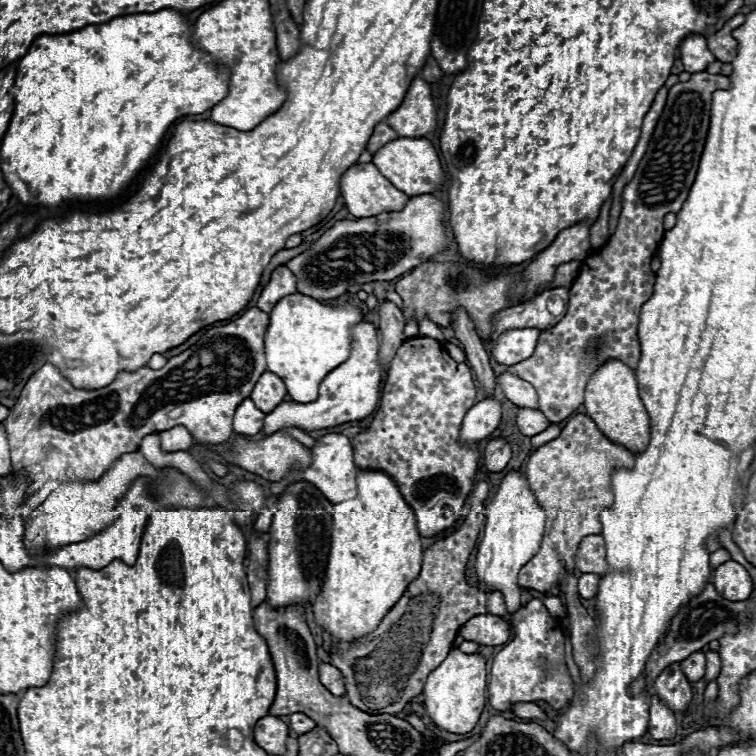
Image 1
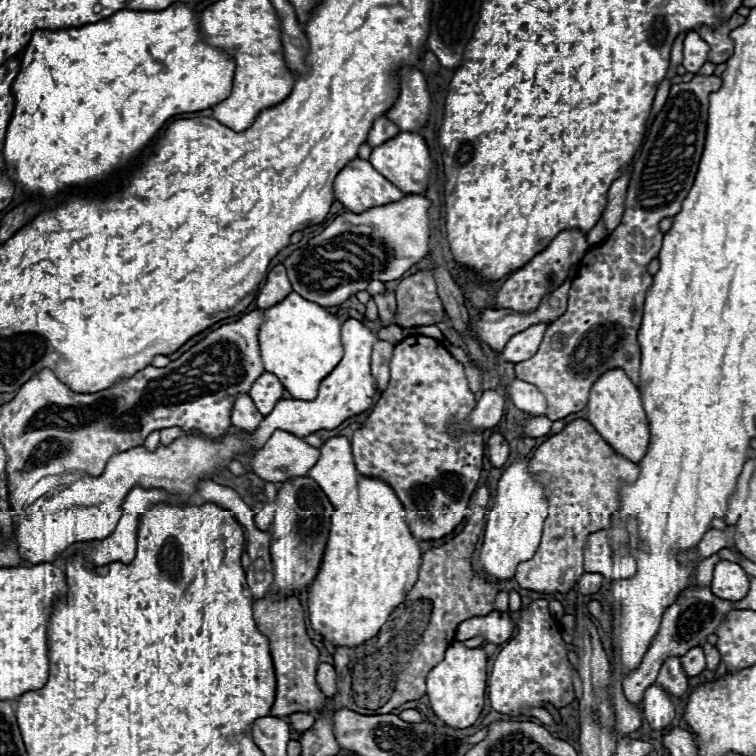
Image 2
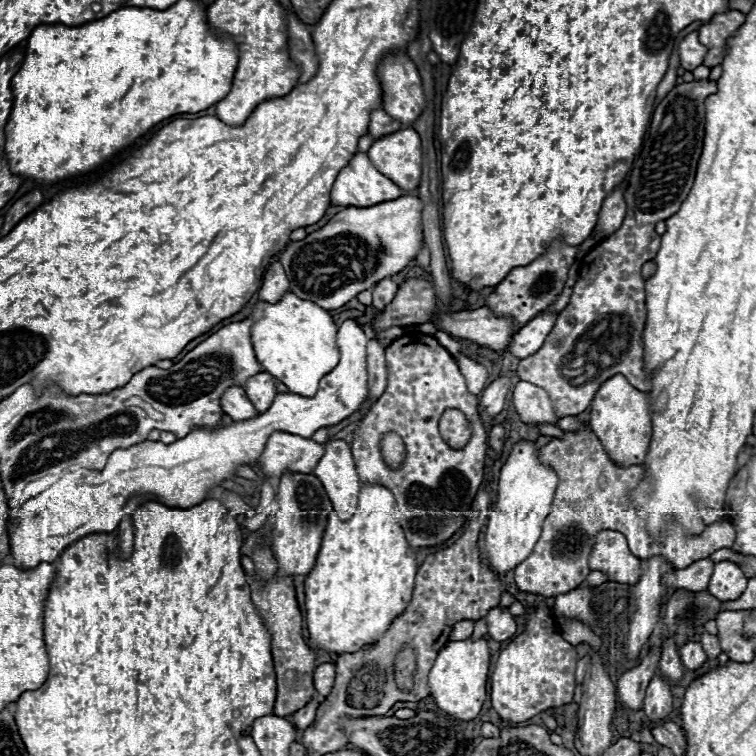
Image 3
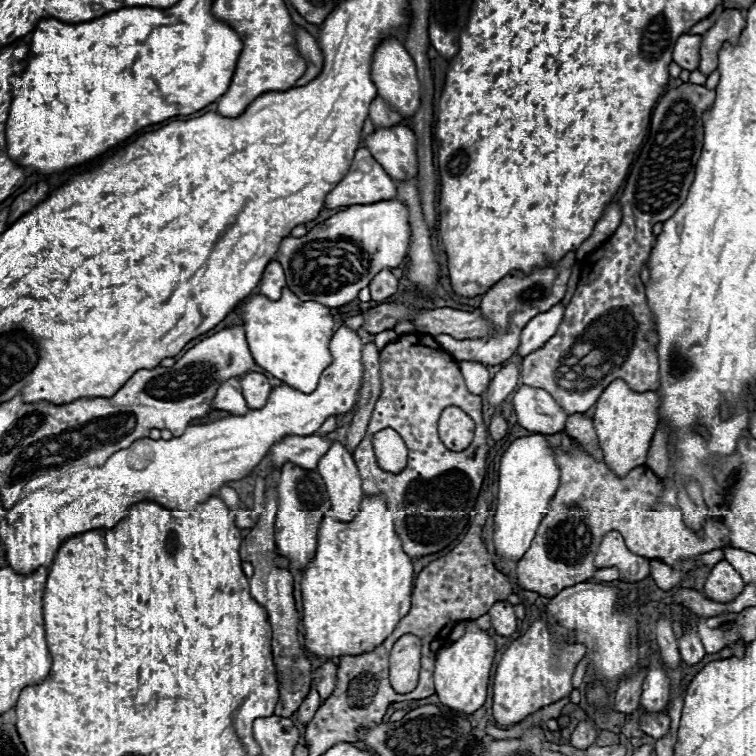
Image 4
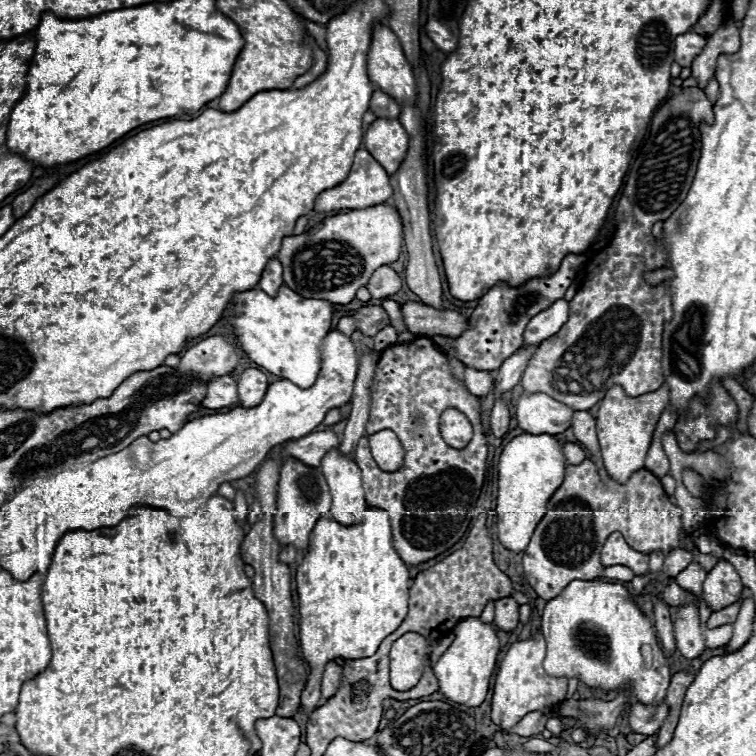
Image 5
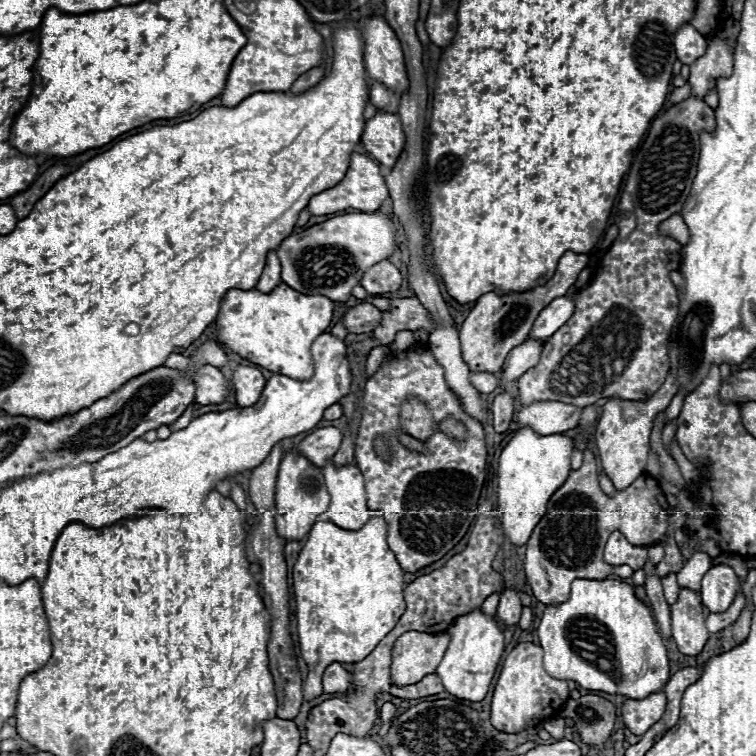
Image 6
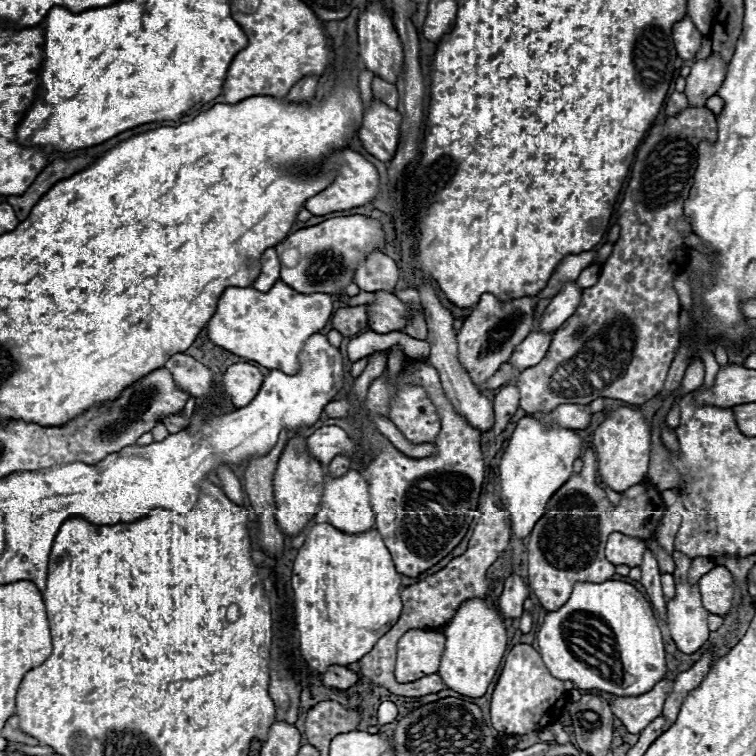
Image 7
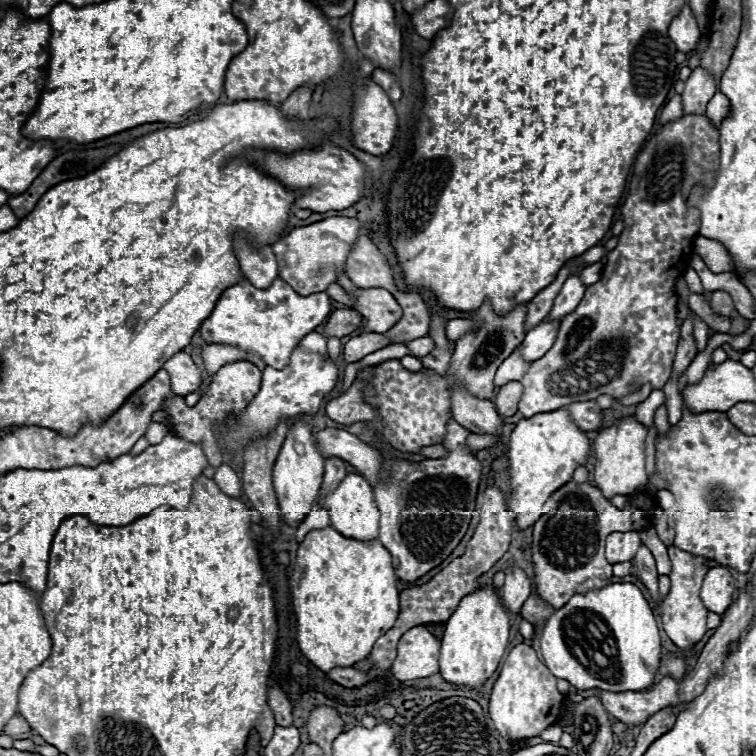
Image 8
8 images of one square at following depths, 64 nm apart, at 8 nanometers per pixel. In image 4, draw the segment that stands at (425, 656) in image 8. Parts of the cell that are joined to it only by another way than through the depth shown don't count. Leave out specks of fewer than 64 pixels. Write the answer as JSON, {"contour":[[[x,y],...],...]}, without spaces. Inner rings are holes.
{"contour":[[[404,634],[390,652],[390,682],[400,694],[412,692],[420,672],[420,638]]]}

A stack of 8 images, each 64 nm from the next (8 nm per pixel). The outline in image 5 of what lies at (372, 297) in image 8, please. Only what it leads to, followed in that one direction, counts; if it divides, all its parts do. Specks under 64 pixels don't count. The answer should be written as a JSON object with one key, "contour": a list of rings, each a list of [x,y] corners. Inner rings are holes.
{"contour":[[[414,300],[402,302],[400,310],[402,310],[404,326],[416,336],[432,338],[436,334],[448,334],[458,338],[468,326],[468,318],[462,318],[458,312],[434,310]],[[388,324],[384,330],[380,330],[376,336],[374,336],[374,348],[376,350],[384,350],[388,346],[396,344],[396,330],[392,324]]]}

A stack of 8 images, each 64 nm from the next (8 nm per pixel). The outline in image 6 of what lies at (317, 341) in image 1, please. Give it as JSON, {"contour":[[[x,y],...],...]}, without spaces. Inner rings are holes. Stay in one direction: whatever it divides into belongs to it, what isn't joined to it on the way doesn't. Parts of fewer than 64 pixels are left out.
{"contour":[[[286,284],[276,286],[270,294],[258,290],[232,288],[220,302],[220,312],[214,320],[216,340],[238,356],[284,376],[306,380],[312,376],[312,342],[332,322],[334,302],[326,296],[306,296]]]}

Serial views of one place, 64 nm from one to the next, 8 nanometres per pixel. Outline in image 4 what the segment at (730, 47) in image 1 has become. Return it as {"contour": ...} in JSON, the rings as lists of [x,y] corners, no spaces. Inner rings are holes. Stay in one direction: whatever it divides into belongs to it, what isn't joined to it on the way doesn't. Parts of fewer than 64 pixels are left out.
{"contour":[[[724,10],[718,22],[702,36],[698,70],[710,76],[718,66],[718,52],[724,42],[736,44],[744,28],[744,16],[738,10]]]}

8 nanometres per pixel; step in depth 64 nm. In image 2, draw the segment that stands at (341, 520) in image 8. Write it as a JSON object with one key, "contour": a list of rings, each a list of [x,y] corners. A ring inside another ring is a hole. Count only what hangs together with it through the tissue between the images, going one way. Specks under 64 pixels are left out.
{"contour":[[[328,438],[320,446],[320,458],[308,472],[314,478],[334,508],[352,506],[358,500],[358,470],[354,466],[348,438]]]}

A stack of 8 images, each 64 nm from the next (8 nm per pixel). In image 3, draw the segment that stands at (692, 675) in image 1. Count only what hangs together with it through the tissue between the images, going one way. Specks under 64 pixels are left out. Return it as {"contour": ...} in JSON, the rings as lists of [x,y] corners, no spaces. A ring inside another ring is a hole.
{"contour":[[[686,642],[686,644],[680,648],[680,658],[682,658],[682,662],[684,662],[686,668],[696,670],[696,668],[700,668],[700,666],[704,664],[706,654],[704,654],[700,642]]]}

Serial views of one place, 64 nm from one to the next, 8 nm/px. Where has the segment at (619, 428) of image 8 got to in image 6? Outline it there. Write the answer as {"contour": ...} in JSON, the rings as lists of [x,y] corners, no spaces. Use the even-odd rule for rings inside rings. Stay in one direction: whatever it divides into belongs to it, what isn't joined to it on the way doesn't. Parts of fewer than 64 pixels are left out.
{"contour":[[[670,372],[666,382],[660,386],[660,390],[652,398],[648,398],[648,402],[630,402],[630,400],[620,400],[620,398],[610,398],[610,402],[604,404],[602,416],[594,432],[594,442],[602,458],[602,470],[610,478],[616,490],[628,488],[640,474],[646,472],[654,416],[670,404],[676,392],[678,392],[676,374]]]}

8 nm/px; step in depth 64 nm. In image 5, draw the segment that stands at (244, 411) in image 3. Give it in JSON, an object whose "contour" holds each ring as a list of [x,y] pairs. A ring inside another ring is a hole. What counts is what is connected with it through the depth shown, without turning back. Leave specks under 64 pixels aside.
{"contour":[[[214,376],[208,380],[206,386],[206,396],[202,398],[202,406],[206,408],[226,408],[226,406],[238,406],[238,388],[236,388],[236,380],[232,376]]]}

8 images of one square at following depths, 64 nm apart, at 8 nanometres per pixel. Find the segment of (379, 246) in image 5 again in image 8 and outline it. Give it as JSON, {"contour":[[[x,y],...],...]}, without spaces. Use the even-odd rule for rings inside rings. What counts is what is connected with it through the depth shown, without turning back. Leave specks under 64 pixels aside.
{"contour":[[[332,216],[308,226],[292,228],[288,234],[282,234],[272,244],[272,250],[278,258],[278,276],[286,280],[300,296],[324,292],[332,282],[336,282],[338,270],[344,270],[344,260],[358,236],[362,236],[360,222],[356,218],[346,216]],[[286,252],[296,252],[298,262],[294,266],[286,264],[284,260]]]}

